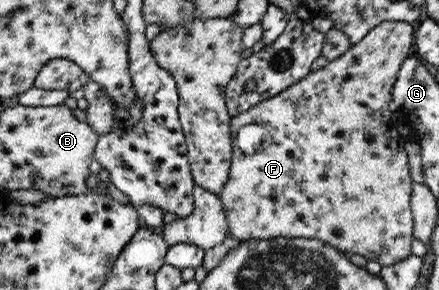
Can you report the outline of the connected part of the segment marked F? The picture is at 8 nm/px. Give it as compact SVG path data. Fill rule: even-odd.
M401 21L381 22L373 27L371 31L368 31L355 45L349 46L349 49L344 51L338 59L327 62L327 65L317 69L317 71L313 71L313 73L307 73L297 83L289 85L287 89L281 90L273 97L257 102L253 107L230 118L230 136L232 139L230 168L223 189L217 193L225 212L229 236L240 241L271 239L272 237L316 239L329 244L346 256L357 254L362 255L366 260L376 261L381 268L411 255L409 245L413 238L412 215L410 212L412 179L409 178L408 159L403 148L405 140L399 136L398 124L391 122L389 119L393 108L391 88L393 88L393 82L395 82L401 62L407 56L412 55L413 45L411 41L413 41L413 24ZM251 123L266 128L271 136L271 143L267 143L267 147L261 149L261 151L248 155L239 149L235 139L237 139L237 131L243 125L251 125Z

